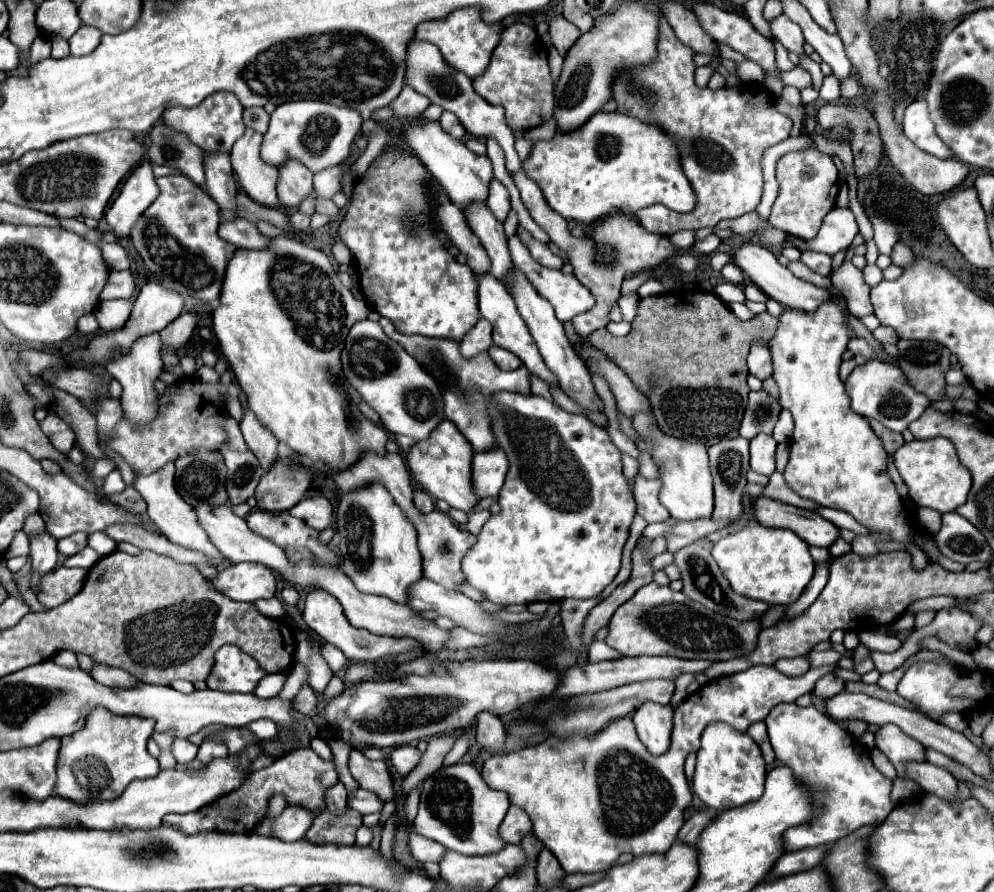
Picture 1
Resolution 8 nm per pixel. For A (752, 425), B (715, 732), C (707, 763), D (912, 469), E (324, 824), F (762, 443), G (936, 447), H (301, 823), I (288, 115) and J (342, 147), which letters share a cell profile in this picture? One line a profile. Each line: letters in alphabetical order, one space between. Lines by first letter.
A
B C
D G
E
F
H
I J

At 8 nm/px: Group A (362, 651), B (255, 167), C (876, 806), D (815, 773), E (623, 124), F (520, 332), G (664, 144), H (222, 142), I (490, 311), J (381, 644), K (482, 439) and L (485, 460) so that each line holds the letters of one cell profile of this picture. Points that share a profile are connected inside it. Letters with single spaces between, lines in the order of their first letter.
A J
B
C D
E G
F I
H
K
L

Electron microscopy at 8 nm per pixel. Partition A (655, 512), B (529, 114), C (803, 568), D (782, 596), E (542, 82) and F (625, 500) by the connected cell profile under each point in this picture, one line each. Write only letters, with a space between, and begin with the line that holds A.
A
B E
C D
F

